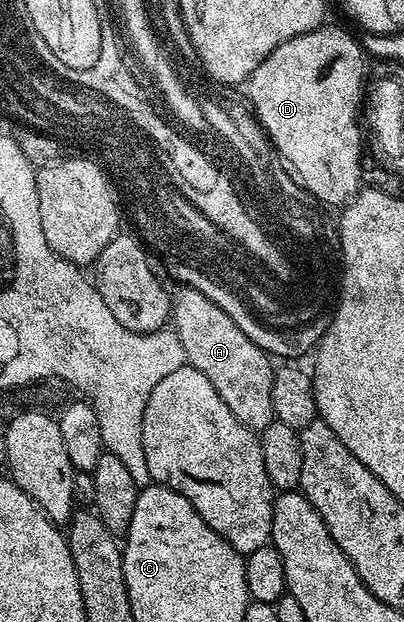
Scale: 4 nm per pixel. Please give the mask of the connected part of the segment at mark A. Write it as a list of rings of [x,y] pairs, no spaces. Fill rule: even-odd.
[[[186,286],[177,296],[175,293],[170,320],[182,342],[185,361],[191,368],[198,370],[198,374],[206,374],[210,386],[214,386],[214,390],[218,390],[218,398],[222,398],[222,402],[226,402],[226,406],[230,406],[230,414],[234,414],[234,418],[238,418],[238,422],[242,422],[257,434],[263,432],[266,426],[270,426],[274,419],[274,402],[270,398],[274,364],[269,354],[256,346],[235,325],[234,318],[230,314],[226,314],[226,311],[220,309],[192,286]]]

